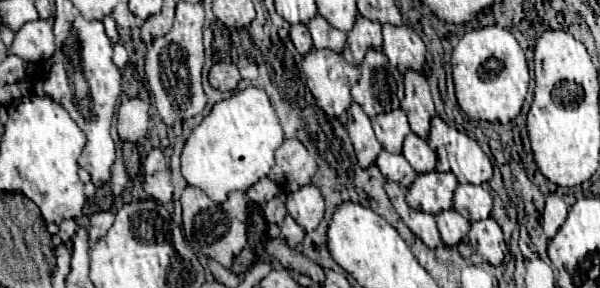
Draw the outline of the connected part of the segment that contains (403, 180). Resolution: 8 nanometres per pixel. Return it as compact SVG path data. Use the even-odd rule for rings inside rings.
M383 149L379 153L375 165L379 167L379 171L383 173L383 177L387 181L395 181L403 187L409 187L411 179L415 179L413 167L407 163L407 159L403 159L401 153L389 153L387 149Z

